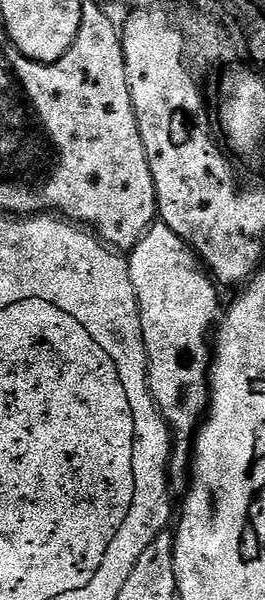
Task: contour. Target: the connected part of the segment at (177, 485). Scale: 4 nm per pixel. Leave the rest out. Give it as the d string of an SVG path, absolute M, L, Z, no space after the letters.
M154 223L149 233L128 253L129 273L141 311L143 342L149 363L149 393L161 411L169 428L171 451L169 453L169 482L174 493L186 491L191 475L191 457L199 425L207 412L209 398L209 369L211 367L211 329L218 323L223 300L217 297L218 285L201 263L196 252L185 243L175 230L165 224Z

